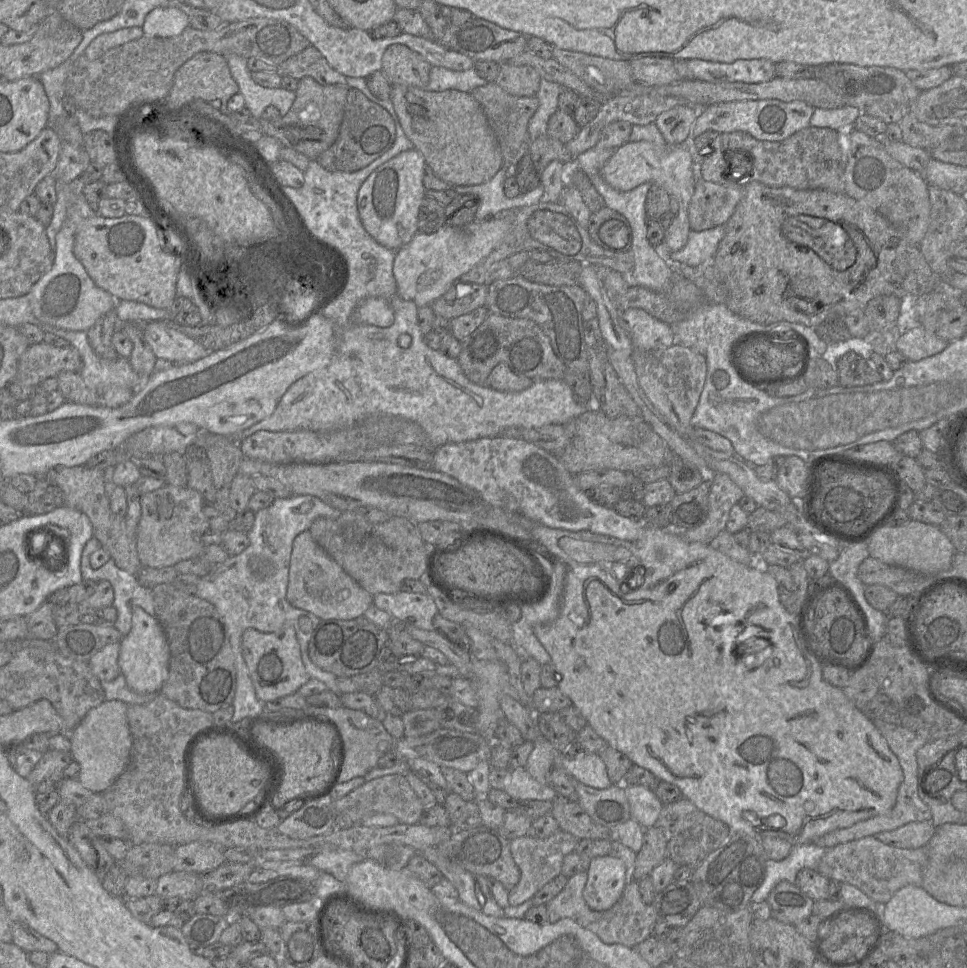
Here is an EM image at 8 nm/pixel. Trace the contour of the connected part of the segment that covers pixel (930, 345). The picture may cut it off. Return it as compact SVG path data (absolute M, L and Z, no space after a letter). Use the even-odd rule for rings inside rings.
M915 326L895 338L894 348L910 361L919 361L942 352L948 342L933 332Z

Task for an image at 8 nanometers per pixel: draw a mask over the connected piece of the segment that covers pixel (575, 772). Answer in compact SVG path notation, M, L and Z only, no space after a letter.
M558 753L554 767L561 767L578 782L596 789L612 785L599 754L585 753L580 757L568 758L563 753Z

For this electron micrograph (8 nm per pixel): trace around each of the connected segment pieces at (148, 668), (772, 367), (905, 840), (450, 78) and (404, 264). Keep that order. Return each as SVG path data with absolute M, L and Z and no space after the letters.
M134 607L131 630L123 636L119 644L118 665L129 689L139 694L160 692L168 676L170 650L165 633L156 617L149 615L141 607Z
M750 339L739 349L738 359L745 374L758 382L798 378L807 369L806 353L794 340Z
M932 821L910 822L895 830L884 831L875 837L886 845L902 849L917 849L927 845L935 833Z
M432 67L429 74L429 83L425 90L440 92L457 90L470 93L479 86L488 82L481 78L474 68L464 71L453 71L443 67Z
M504 210L484 221L472 221L462 227L443 225L434 233L417 232L409 243L395 251L393 275L398 295L406 301L414 302L417 307L431 305L444 295L459 278L486 258L509 234L514 225L515 213Z

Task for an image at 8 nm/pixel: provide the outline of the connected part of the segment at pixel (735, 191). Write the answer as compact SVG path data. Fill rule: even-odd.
M697 178L688 207L691 230L704 231L726 225L741 201L742 189Z

